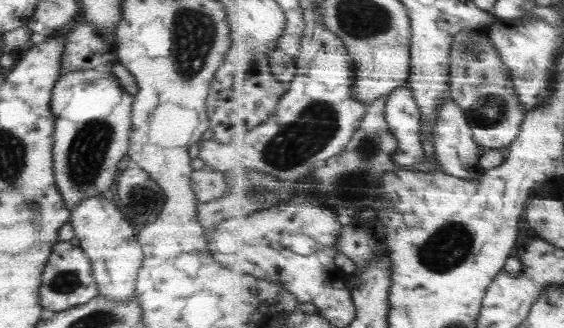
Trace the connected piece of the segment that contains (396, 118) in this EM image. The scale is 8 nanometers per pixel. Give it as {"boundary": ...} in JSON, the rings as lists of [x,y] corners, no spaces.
{"boundary":[[[401,86],[389,95],[386,107],[391,133],[400,141],[399,151],[394,160],[407,170],[415,170],[417,164],[424,162],[426,150],[422,145],[423,118],[420,105],[410,86]]]}

